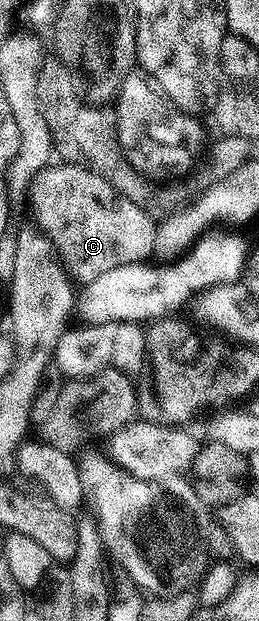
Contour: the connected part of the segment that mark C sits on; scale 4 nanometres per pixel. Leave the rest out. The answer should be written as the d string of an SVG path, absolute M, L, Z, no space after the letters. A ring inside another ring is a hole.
M55 162L43 168L29 189L29 208L35 211L34 223L40 232L51 237L57 251L72 279L80 285L101 278L109 270L117 270L117 266L142 264L152 259L155 252L156 221L151 221L151 212L146 208L129 202L105 178L93 174L93 170L85 170L80 164Z

